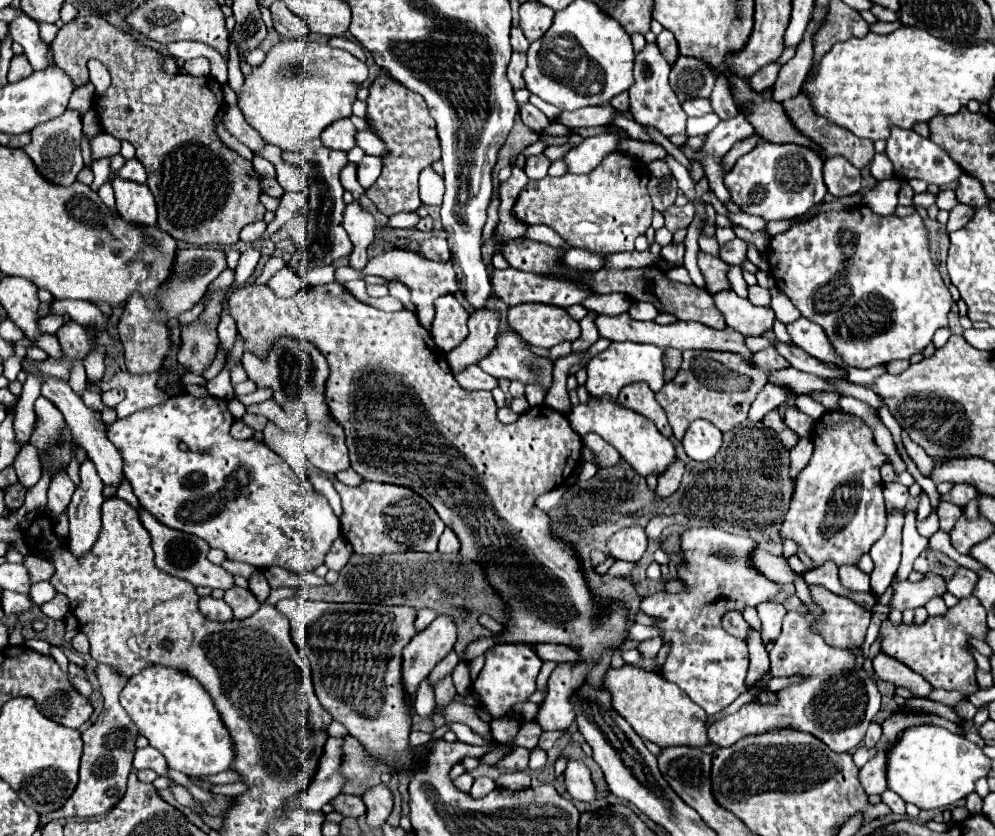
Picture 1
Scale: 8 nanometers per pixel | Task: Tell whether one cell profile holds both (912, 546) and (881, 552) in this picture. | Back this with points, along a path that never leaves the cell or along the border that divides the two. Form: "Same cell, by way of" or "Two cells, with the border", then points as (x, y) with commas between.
Two cells, with the border (893, 584), (893, 579), (895, 578), (896, 572), (898, 571), (898, 568), (901, 564), (903, 525), (905, 522), (905, 514)

